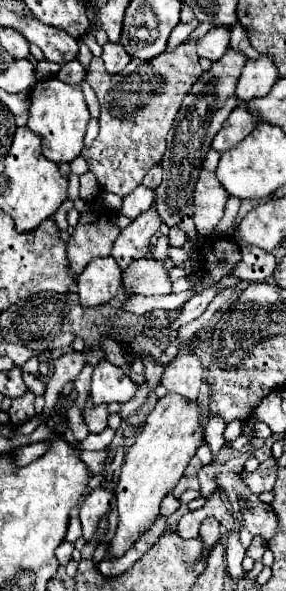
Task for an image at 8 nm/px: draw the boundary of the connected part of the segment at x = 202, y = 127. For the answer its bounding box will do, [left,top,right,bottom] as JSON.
[155,46,247,238]

